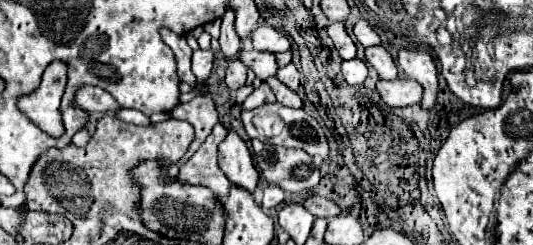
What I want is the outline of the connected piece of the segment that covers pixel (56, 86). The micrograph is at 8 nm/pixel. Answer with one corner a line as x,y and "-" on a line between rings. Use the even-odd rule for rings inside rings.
51,62
45,72
41,86
19,100
19,108
47,134
61,136
61,114
59,104
67,82
67,66
63,62

